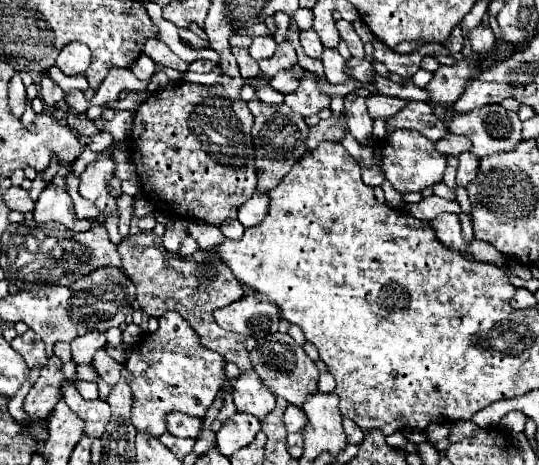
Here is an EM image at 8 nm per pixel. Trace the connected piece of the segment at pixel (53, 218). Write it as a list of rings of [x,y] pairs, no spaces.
[[[49,182],[41,192],[39,200],[35,202],[33,214],[35,214],[35,222],[59,222],[75,232],[91,228],[87,220],[79,220],[75,216],[73,200],[67,194],[67,190],[63,190],[61,186],[55,186],[53,182]]]

